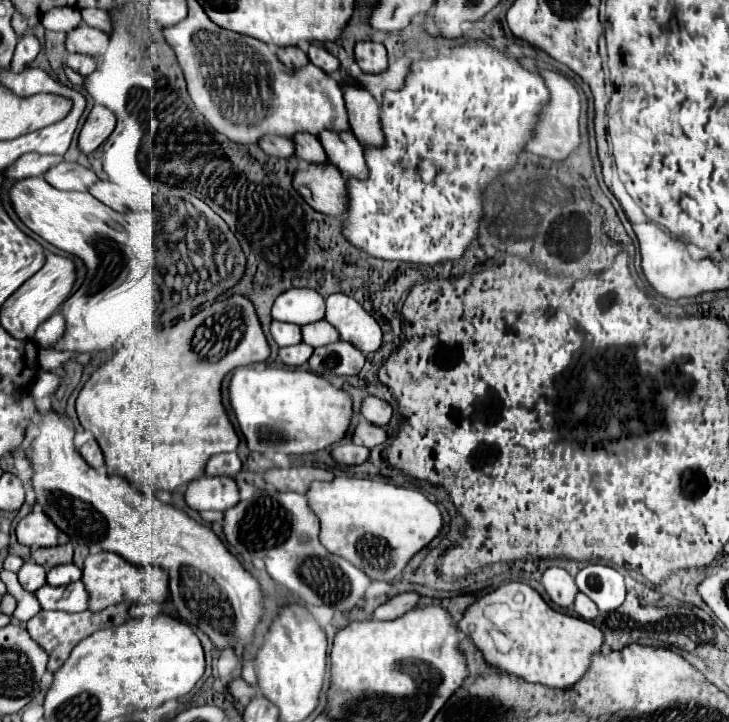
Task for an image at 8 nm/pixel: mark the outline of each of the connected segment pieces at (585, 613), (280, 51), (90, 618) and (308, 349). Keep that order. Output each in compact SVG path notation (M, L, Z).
M582 592L576 594L574 610L576 610L576 614L582 616L584 620L592 620L592 618L598 616L598 608L596 608L596 604L594 604L586 594L582 594Z
M286 46L286 48L276 48L276 56L280 56L280 60L284 64L288 64L288 68L300 68L304 64L308 64L308 56L302 48L298 46Z
M116 604L116 608L106 608L104 612L78 612L78 614L68 614L68 612L50 612L50 610L42 610L38 612L32 620L28 620L28 632L30 636L50 654L50 662L48 662L48 670L56 672L66 658L70 656L72 648L82 642L84 638L88 638L90 634L94 634L96 630L104 630L104 628L116 628L120 624L124 624L128 620L128 604Z
M300 342L300 344L296 344L296 346L280 348L280 360L282 360L286 366L298 368L298 366L304 366L304 364L308 362L308 358L312 356L312 352L314 352L312 346Z

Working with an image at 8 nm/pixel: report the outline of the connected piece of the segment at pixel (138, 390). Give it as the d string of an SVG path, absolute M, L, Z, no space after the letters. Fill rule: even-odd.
M244 296L216 300L214 304L206 304L206 308L192 318L156 332L146 344L122 346L84 384L76 400L78 420L100 444L110 476L126 478L146 496L156 496L160 490L174 492L178 486L204 476L206 462L214 454L234 452L238 448L240 440L222 406L220 384L230 370L264 362L268 354L270 348L252 302Z

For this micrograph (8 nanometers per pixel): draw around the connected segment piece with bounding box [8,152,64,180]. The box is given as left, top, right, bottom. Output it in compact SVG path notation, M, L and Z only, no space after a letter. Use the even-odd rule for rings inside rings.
M30 152L24 154L10 170L8 170L8 178L30 178L30 176L42 176L48 172L48 168L60 164L64 158L62 156L42 156L38 152Z

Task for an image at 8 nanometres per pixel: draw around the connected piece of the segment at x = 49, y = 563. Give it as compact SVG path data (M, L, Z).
M72 544L64 546L50 546L50 548L34 548L32 550L32 560L46 570L50 570L56 564L66 564L72 562Z

